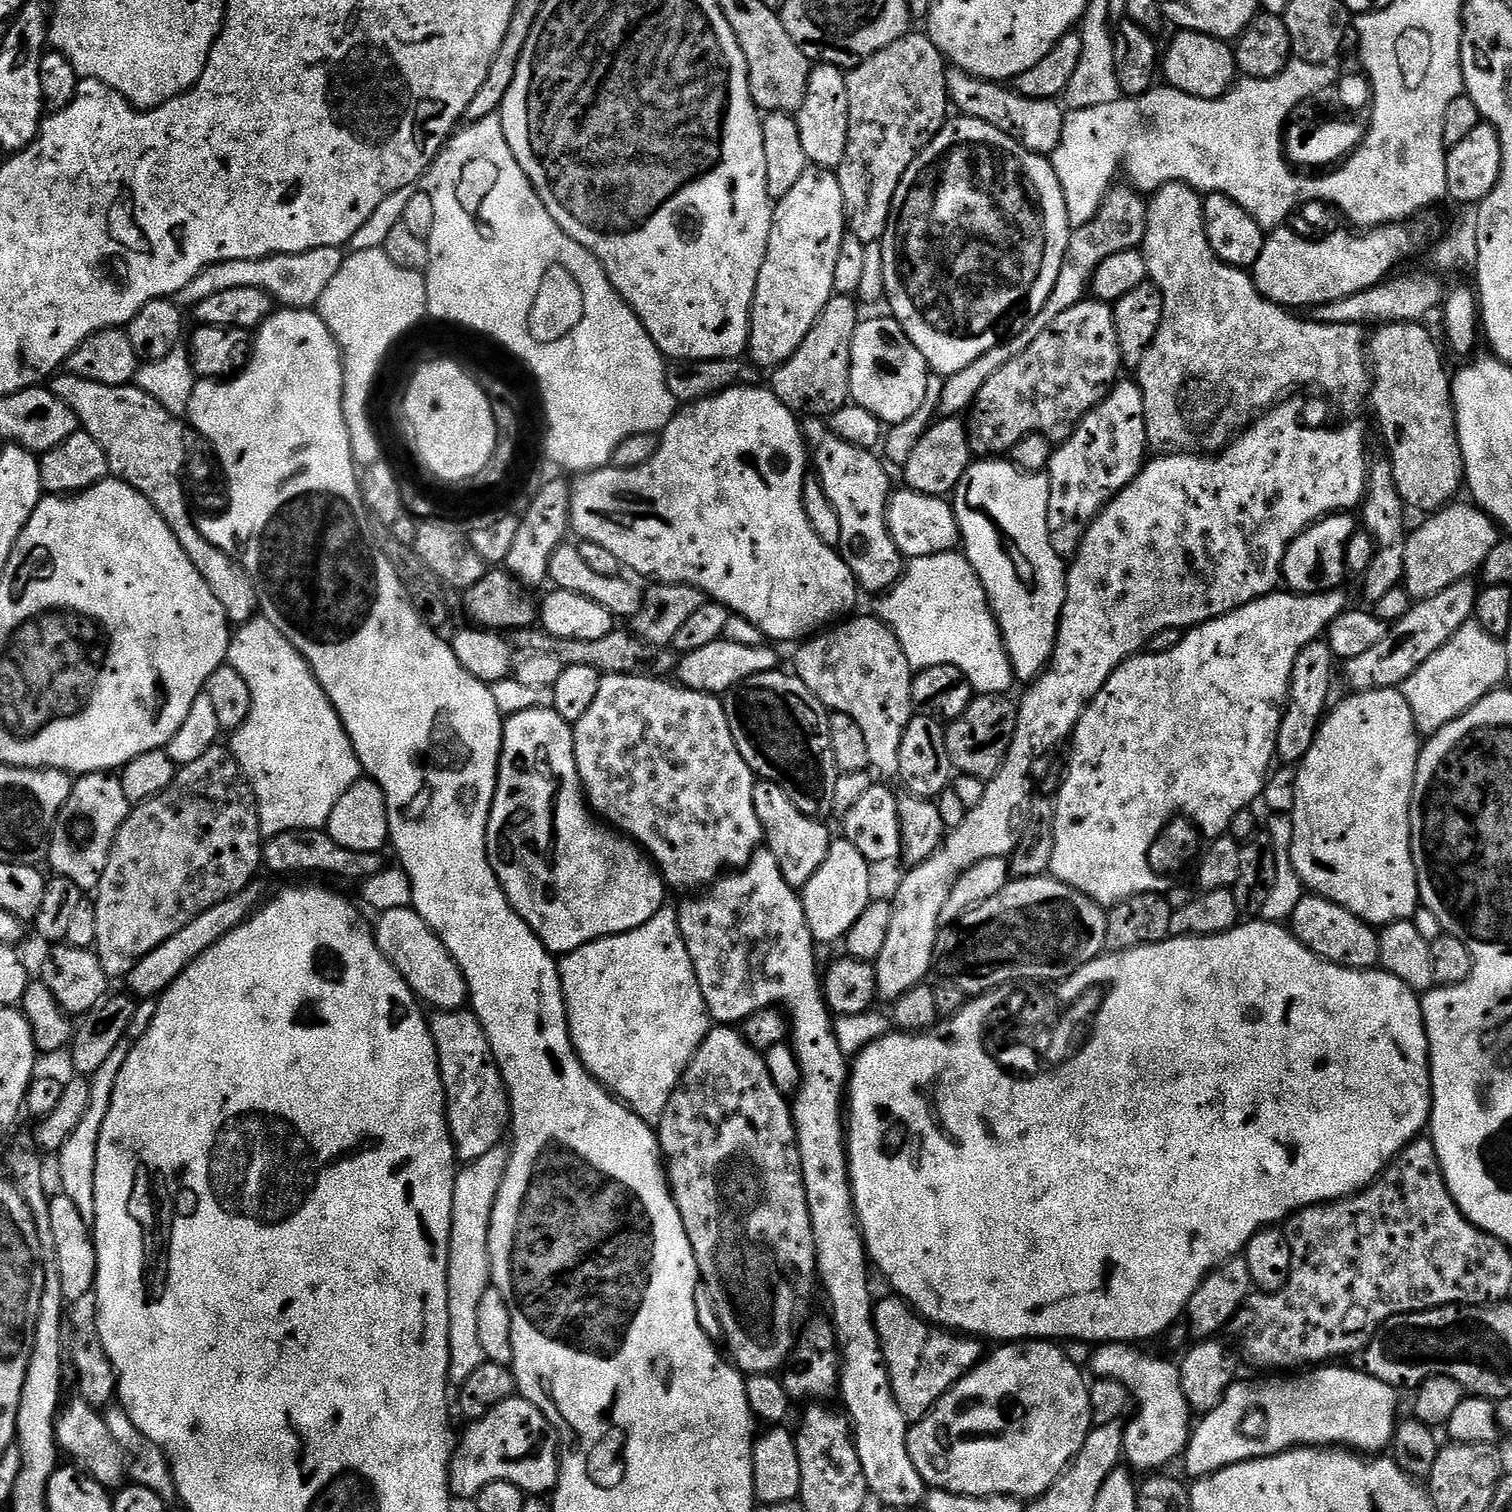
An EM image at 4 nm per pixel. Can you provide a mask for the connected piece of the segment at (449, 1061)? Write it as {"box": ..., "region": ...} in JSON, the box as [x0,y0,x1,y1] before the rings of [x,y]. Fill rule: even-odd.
{"box":[430,1011,512,1162],"region":[[[437,1011],[435,1015],[431,1017],[430,1027],[448,1109],[448,1129],[456,1147],[457,1161],[471,1162],[505,1143],[512,1118],[508,1088],[490,1050],[486,1030],[482,1030],[475,1012]]]}

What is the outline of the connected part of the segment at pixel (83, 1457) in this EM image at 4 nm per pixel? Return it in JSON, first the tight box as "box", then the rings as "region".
{"box":[56,1398,126,1490],"region":[[[73,1398],[61,1407],[56,1418],[56,1443],[59,1451],[69,1456],[71,1463],[85,1472],[94,1482],[109,1490],[119,1490],[126,1484],[126,1457],[114,1442],[107,1419],[86,1401]]]}

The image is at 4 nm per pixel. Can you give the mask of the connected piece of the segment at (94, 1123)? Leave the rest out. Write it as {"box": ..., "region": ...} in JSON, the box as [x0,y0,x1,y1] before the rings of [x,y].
{"box":[58,1039,133,1226],"region":[[[125,1039],[114,1046],[106,1063],[88,1080],[90,1086],[90,1106],[86,1106],[86,1114],[82,1114],[82,1122],[74,1129],[74,1134],[66,1138],[66,1146],[58,1153],[60,1160],[60,1188],[59,1191],[74,1206],[78,1206],[78,1214],[89,1226],[95,1225],[94,1214],[94,1170],[96,1169],[96,1155],[98,1154],[98,1138],[102,1134],[102,1122],[106,1122],[106,1113],[110,1110],[114,1098],[114,1086],[118,1086],[118,1074],[122,1074],[122,1066],[126,1066],[126,1058],[132,1053],[133,1041]]]}

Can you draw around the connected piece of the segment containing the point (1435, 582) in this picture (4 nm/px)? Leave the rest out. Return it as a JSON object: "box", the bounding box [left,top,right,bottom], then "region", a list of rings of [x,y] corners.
{"box":[1404,502,1502,601],"region":[[[1453,502],[1438,512],[1431,513],[1408,534],[1404,551],[1404,582],[1413,601],[1425,600],[1454,582],[1475,577],[1486,562],[1486,554],[1502,539],[1495,520],[1477,508],[1475,503]]]}

